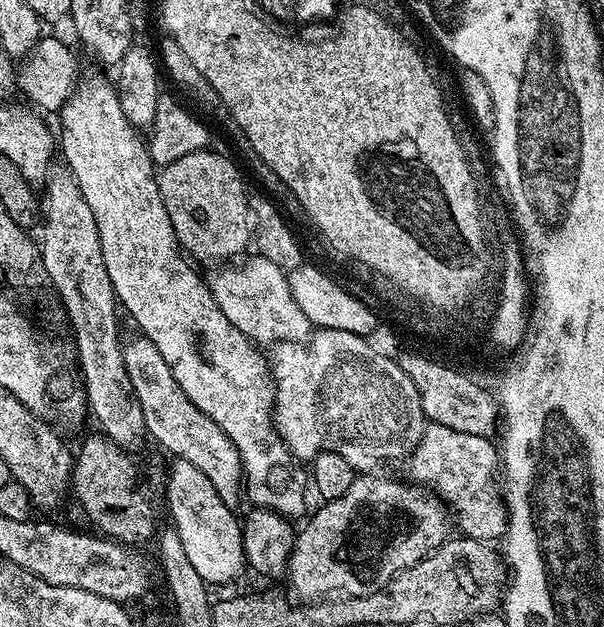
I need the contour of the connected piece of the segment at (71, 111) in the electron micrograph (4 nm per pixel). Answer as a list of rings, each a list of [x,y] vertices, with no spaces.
[[[91,76],[87,80],[87,84],[86,80],[76,84],[70,98],[64,102],[63,107],[57,112],[57,117],[59,117],[60,126],[63,127],[63,136],[61,132],[62,163],[75,176],[76,184],[80,187],[86,205],[93,210],[97,233],[100,234],[105,267],[115,291],[115,299],[121,305],[122,311],[127,311],[135,319],[136,326],[139,327],[136,329],[146,336],[149,342],[153,342],[153,346],[157,346],[157,350],[161,350],[161,358],[165,358],[165,362],[169,362],[169,370],[173,370],[173,378],[177,382],[177,386],[181,386],[185,398],[189,398],[189,402],[193,402],[193,406],[197,406],[197,410],[201,410],[201,414],[213,418],[213,422],[217,422],[217,426],[221,426],[221,430],[225,430],[225,434],[231,439],[233,446],[237,446],[239,457],[243,463],[242,479],[245,481],[246,499],[248,496],[255,508],[265,508],[269,512],[278,512],[280,516],[288,518],[296,518],[295,516],[301,515],[303,511],[306,513],[308,511],[307,488],[309,492],[309,476],[304,465],[295,459],[295,455],[287,449],[285,442],[279,437],[279,432],[275,429],[275,383],[271,381],[268,359],[264,356],[264,353],[263,356],[259,353],[262,351],[252,341],[248,340],[245,334],[241,334],[241,330],[237,330],[237,326],[233,326],[233,322],[229,322],[229,318],[225,318],[225,314],[221,314],[221,306],[217,306],[213,294],[207,289],[206,279],[195,273],[196,265],[188,259],[183,249],[180,248],[179,239],[173,230],[173,222],[169,222],[169,210],[165,210],[165,202],[161,198],[157,166],[151,160],[150,147],[145,143],[144,137],[143,140],[139,137],[142,136],[140,129],[134,128],[129,122],[129,118],[125,116],[125,110],[121,110],[116,85],[112,81],[110,84],[103,76]]]

